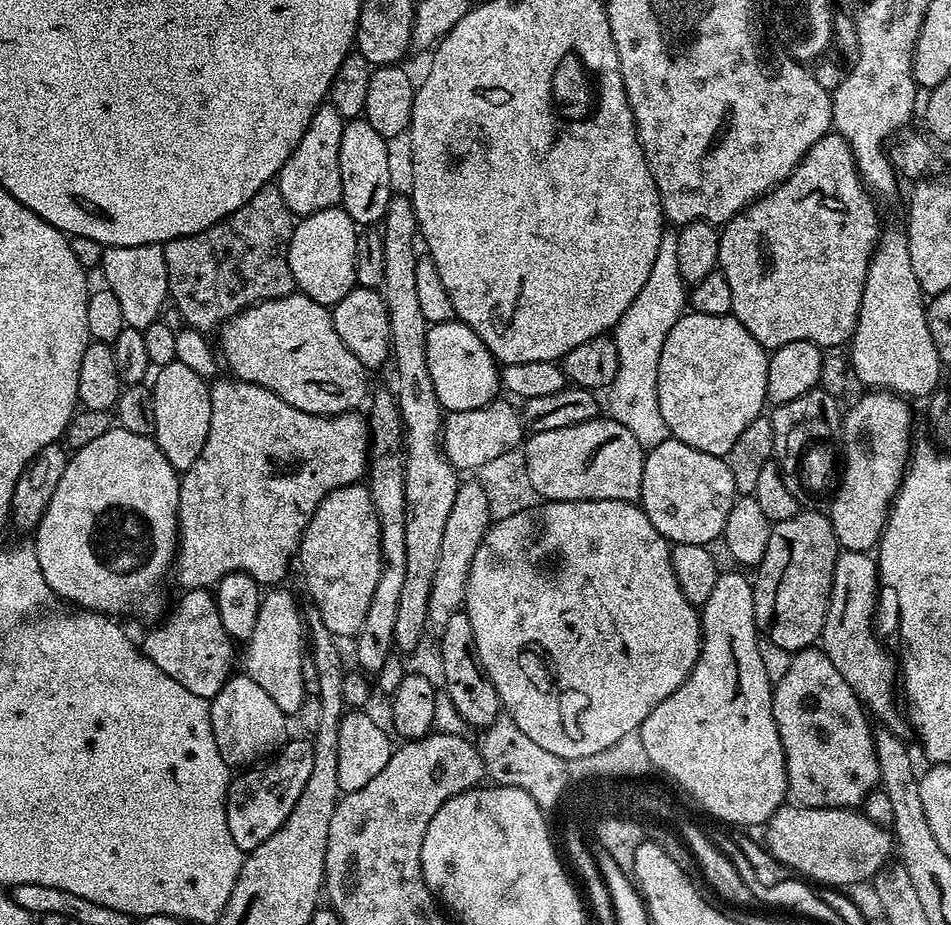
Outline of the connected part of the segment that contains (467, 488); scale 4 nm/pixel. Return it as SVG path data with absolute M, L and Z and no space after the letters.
M479 482L461 483L460 489L456 491L454 506L450 510L450 518L446 518L446 531L442 534L438 570L434 570L430 602L428 603L429 625L443 626L446 622L450 622L450 614L463 609L470 562L476 551L480 549L480 545L484 543L484 535L488 533L490 521L487 494L484 492L483 486Z

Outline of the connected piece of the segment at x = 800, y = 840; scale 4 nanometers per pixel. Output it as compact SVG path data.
M786 802L769 818L763 832L768 852L778 863L820 884L871 881L894 856L893 833L883 824L870 822L855 808L806 808Z

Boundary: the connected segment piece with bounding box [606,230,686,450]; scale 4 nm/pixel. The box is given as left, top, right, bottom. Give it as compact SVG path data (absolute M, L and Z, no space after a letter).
M666 230L654 257L654 266L646 278L646 286L638 290L638 298L630 302L626 314L615 326L614 339L618 346L618 374L606 389L606 412L617 420L646 450L662 446L670 438L666 418L658 410L658 358L662 358L662 346L666 346L666 334L674 330L674 322L686 312L686 285L678 274L678 238L676 232Z

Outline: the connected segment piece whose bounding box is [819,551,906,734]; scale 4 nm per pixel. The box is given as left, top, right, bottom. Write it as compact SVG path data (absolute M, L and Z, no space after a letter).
M841 551L840 557L834 566L834 582L830 590L830 602L826 610L826 622L820 635L819 643L822 651L834 662L834 670L846 678L850 690L856 692L861 704L873 717L877 716L883 727L889 728L891 732L903 733L906 728L906 720L903 715L896 713L898 708L898 660L892 656L876 641L872 633L872 615L876 612L876 588L878 589L878 569L875 559L867 552L845 552Z

